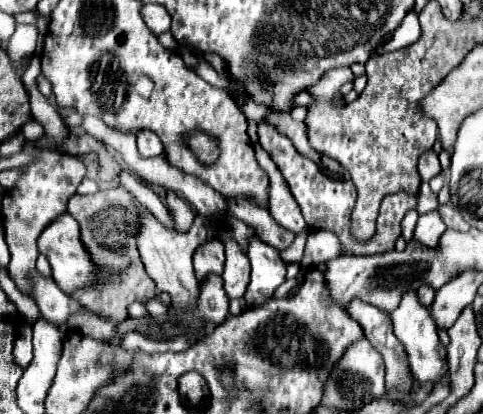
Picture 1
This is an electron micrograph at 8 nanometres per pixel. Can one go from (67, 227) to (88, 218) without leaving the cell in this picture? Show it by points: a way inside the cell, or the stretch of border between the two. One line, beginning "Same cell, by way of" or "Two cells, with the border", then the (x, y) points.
Two cells, with the border (66, 211), (79, 223), (81, 240), (85, 243), (92, 261), (96, 263), (100, 273), (106, 279)

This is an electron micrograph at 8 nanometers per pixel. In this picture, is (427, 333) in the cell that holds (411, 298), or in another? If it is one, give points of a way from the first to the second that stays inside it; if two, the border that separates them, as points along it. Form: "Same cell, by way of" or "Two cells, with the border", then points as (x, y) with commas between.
Same cell, by way of (419, 340)

